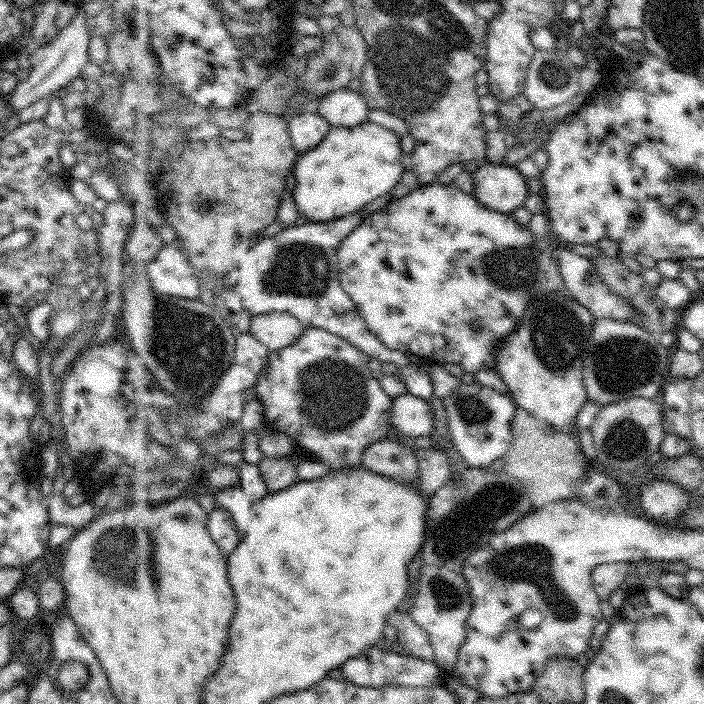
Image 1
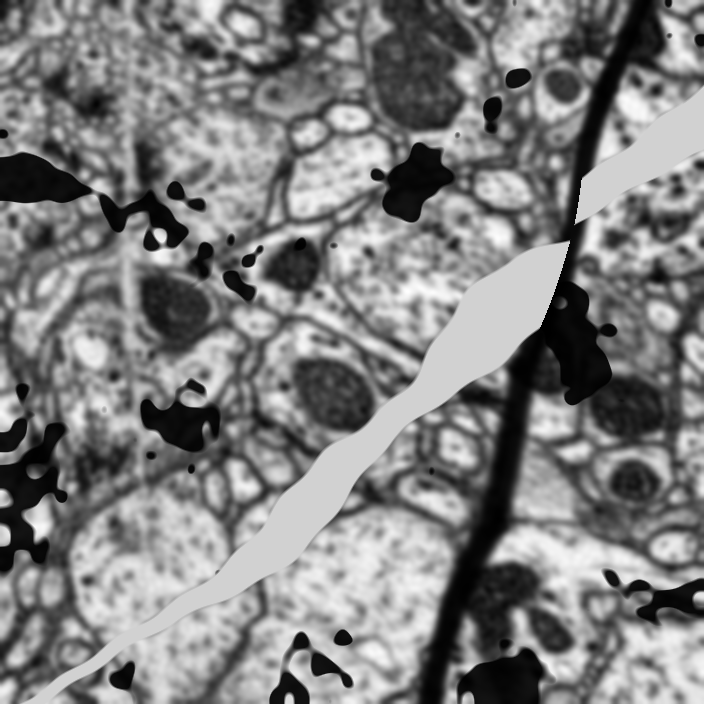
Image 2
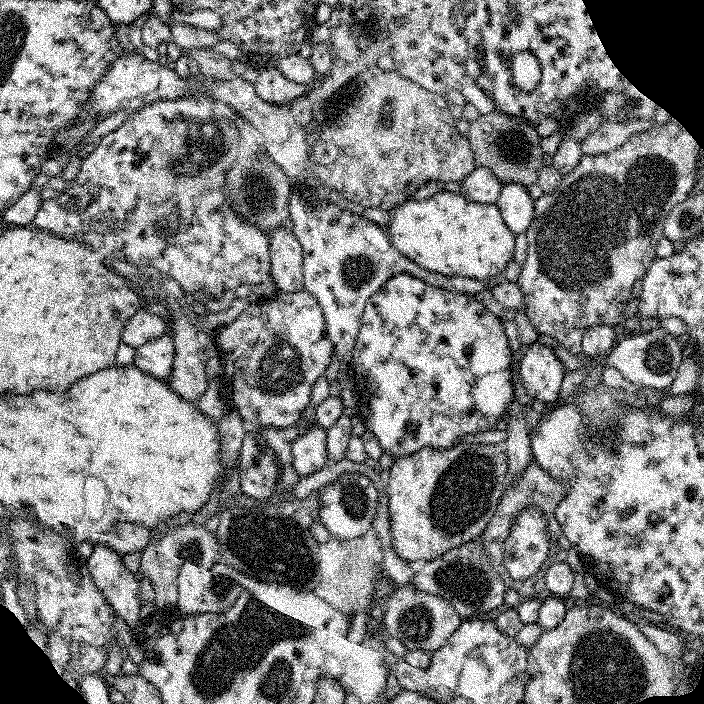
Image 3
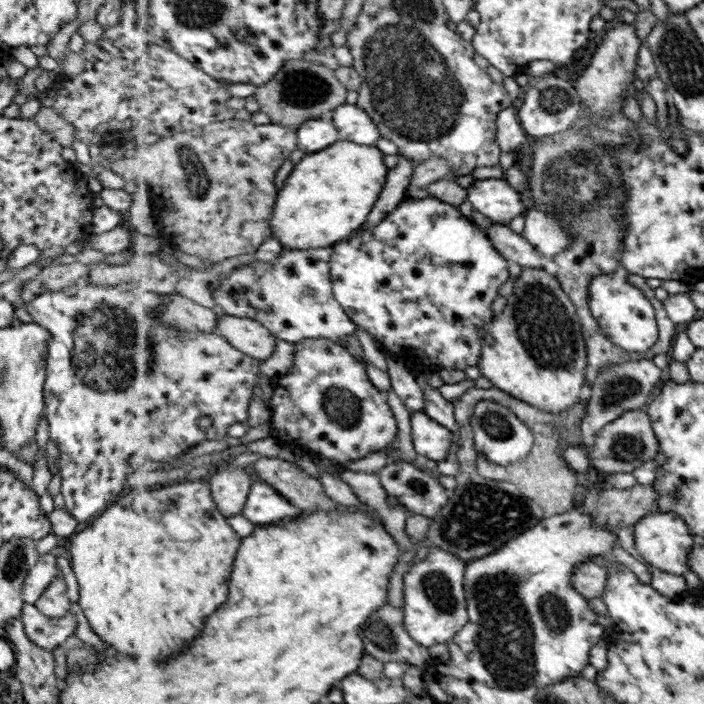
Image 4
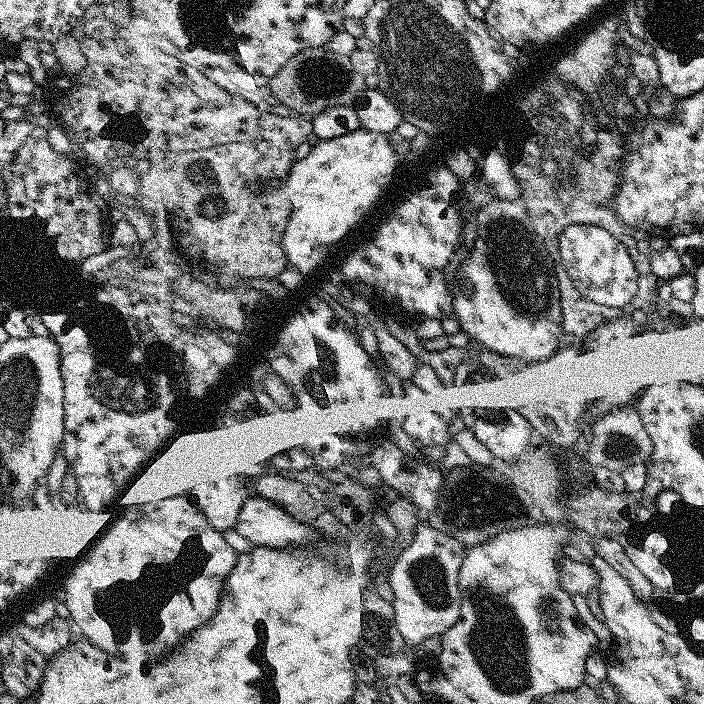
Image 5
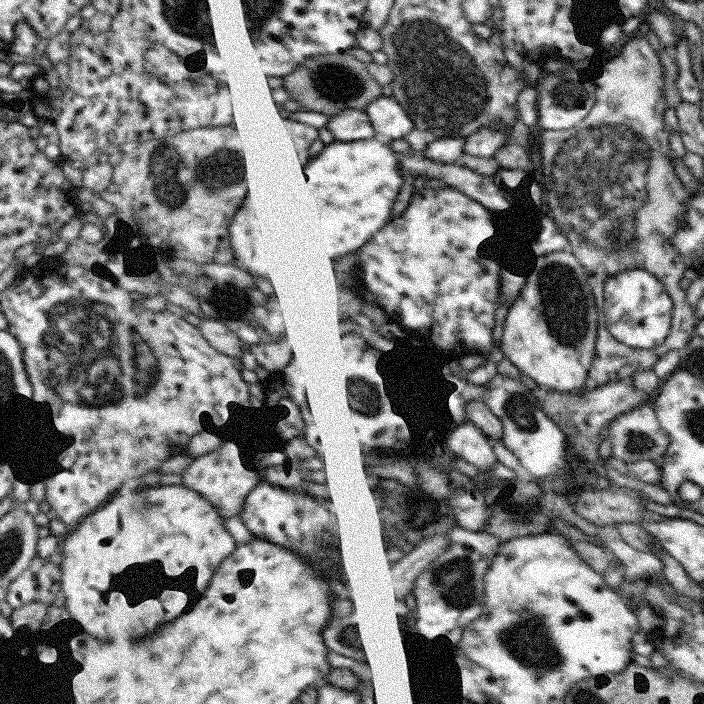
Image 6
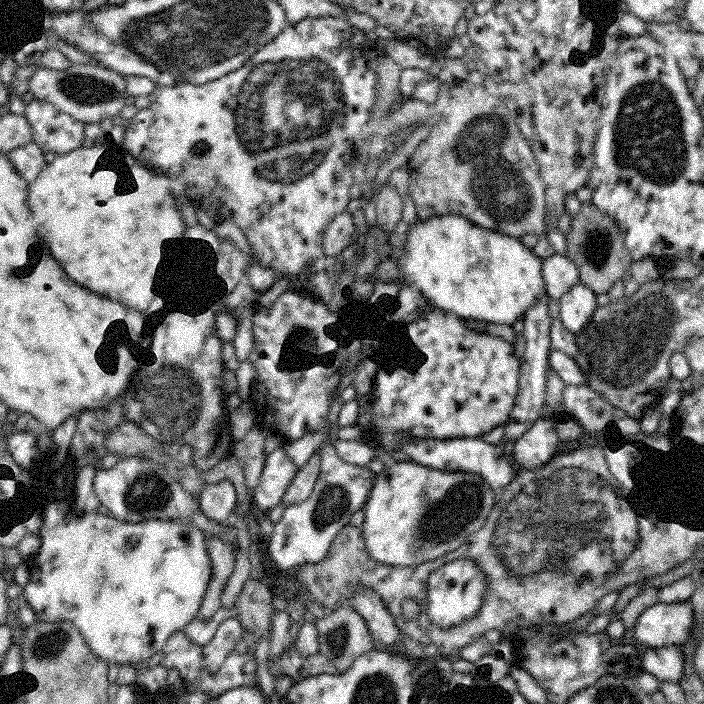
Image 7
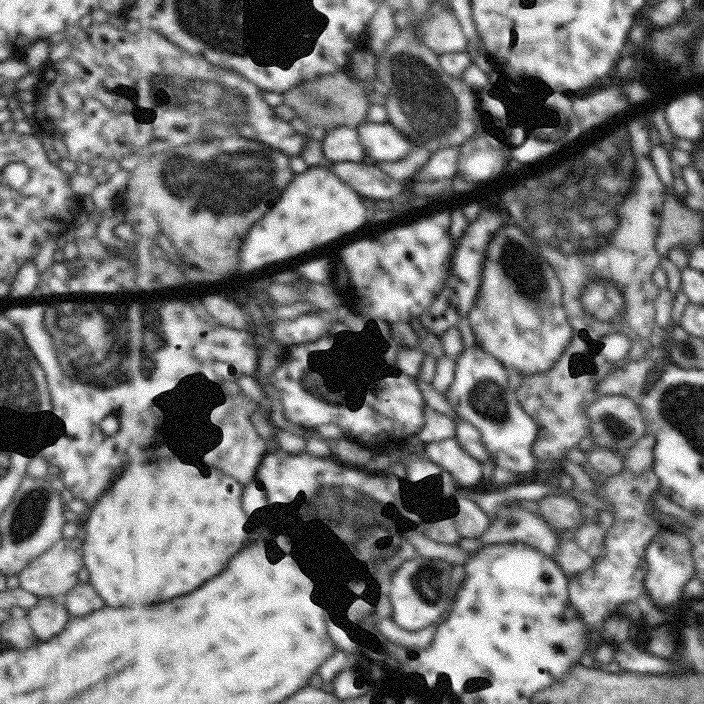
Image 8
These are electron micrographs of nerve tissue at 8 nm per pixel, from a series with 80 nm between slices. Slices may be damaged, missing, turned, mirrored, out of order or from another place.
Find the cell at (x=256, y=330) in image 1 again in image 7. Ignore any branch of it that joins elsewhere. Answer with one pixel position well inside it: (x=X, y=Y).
(x=341, y=234)

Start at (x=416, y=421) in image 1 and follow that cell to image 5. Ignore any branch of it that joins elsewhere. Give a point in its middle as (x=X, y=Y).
(x=430, y=428)

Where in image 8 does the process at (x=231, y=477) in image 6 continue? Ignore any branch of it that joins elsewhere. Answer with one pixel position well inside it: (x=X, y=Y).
(x=229, y=422)

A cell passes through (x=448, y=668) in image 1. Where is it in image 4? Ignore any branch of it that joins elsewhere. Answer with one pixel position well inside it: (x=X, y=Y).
(x=436, y=601)

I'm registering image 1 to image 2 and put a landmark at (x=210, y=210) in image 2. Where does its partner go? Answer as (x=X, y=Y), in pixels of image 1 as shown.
(x=219, y=240)

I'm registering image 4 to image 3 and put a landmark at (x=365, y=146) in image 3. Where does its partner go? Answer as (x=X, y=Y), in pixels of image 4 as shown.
(x=211, y=209)

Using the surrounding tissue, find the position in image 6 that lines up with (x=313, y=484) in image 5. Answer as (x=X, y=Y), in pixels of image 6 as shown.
(x=309, y=475)

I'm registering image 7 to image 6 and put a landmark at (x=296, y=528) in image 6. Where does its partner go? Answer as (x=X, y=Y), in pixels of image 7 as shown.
(x=175, y=358)

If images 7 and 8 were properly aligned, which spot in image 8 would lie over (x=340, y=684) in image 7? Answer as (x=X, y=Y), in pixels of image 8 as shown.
(x=665, y=440)

